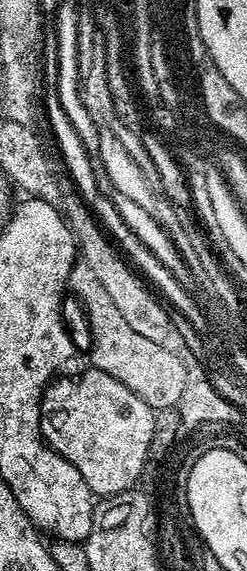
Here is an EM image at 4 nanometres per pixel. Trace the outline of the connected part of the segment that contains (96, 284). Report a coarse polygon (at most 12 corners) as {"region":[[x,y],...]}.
{"region":[[84,260],[67,286],[89,321],[92,369],[154,412],[189,386],[170,347],[139,336]]}

